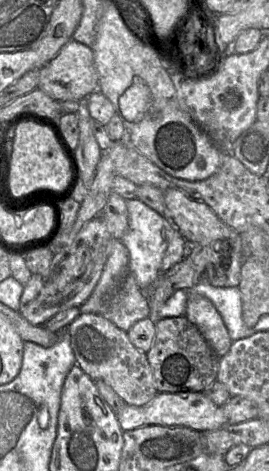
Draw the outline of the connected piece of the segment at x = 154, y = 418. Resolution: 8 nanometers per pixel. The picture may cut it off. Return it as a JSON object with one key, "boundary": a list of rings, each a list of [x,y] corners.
{"boundary":[[[159,392],[149,403],[143,406],[125,406],[115,412],[121,429],[132,430],[148,425],[160,425],[168,427],[187,427],[198,431],[218,429],[229,424],[222,406],[216,405],[204,392]]]}

